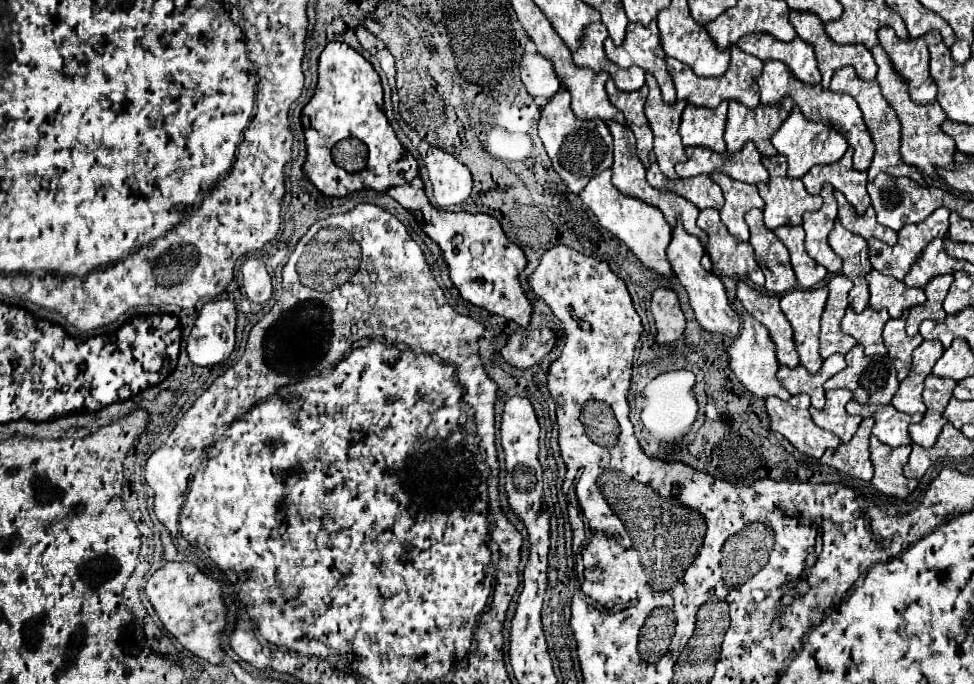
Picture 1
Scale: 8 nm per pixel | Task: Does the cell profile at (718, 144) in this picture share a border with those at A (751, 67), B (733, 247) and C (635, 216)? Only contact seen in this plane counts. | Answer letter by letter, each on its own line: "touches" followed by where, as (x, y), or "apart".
A: touches (705, 106)
B: apart
C: apart

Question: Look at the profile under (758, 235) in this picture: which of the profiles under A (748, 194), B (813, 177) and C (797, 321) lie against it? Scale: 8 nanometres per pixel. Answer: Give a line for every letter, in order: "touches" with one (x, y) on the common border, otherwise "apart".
A: touches (746, 221)
B: apart
C: touches (788, 291)

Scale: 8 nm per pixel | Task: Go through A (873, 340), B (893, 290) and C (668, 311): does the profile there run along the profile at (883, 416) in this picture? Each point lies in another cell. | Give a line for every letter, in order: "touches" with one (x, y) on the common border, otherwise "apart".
A: apart
B: apart
C: apart

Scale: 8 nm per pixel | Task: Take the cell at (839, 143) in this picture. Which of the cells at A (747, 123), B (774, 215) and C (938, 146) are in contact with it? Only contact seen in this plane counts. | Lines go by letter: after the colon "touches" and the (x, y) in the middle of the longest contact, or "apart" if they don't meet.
A: touches (778, 128)
B: touches (788, 176)
C: apart

